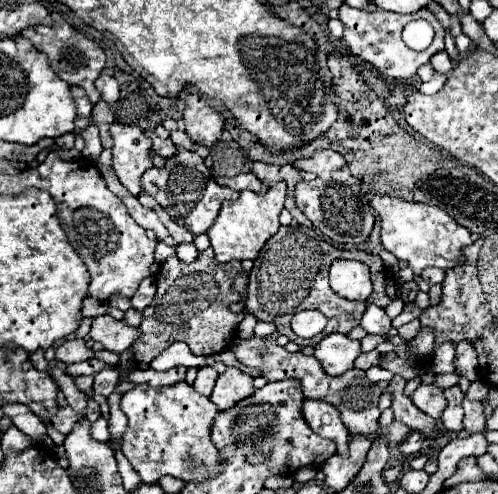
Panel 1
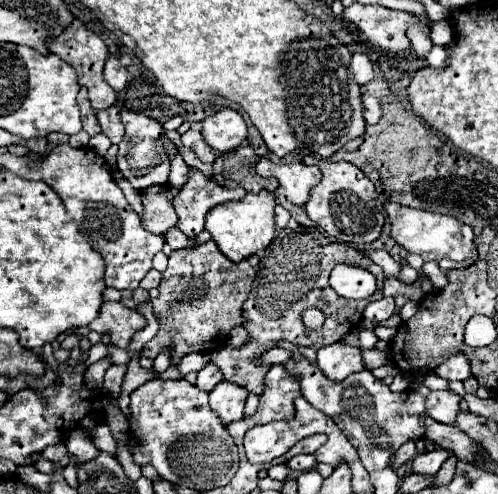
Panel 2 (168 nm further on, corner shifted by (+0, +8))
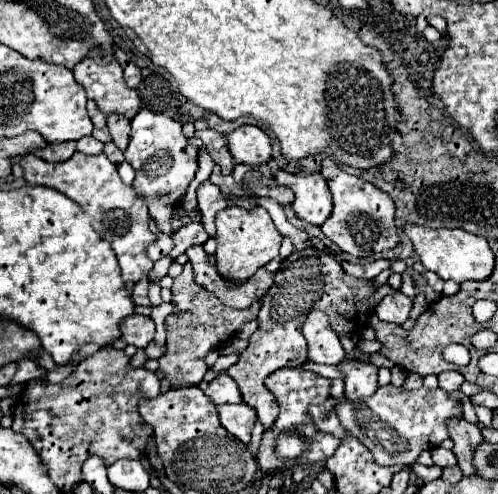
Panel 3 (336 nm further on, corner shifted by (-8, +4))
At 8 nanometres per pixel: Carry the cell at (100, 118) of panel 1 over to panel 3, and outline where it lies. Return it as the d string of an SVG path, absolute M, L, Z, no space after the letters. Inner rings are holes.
M110 114L108 116L108 130L112 134L112 142L120 150L126 150L128 138L130 138L130 120L120 116L120 114Z

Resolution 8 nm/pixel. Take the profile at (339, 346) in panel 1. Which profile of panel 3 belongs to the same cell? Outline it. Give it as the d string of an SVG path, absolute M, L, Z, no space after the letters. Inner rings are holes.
M344 358L336 368L344 374L344 396L348 400L362 400L378 388L378 368L370 362Z

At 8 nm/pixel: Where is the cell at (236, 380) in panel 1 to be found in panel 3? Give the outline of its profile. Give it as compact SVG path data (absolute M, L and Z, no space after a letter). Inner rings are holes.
M222 404L218 408L218 416L222 426L236 436L238 440L242 440L244 444L250 442L250 432L254 428L256 422L256 412L252 412L252 408L248 408L248 404Z

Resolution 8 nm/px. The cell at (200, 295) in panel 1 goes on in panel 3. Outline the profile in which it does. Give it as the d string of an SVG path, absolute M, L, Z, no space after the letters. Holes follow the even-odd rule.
M190 262L184 264L182 274L174 280L172 304L178 306L180 312L166 316L166 332L168 332L166 354L158 358L160 370L170 380L172 388L200 384L202 376L208 370L208 364L204 360L206 354L212 348L220 348L222 344L226 344L246 322L256 320L258 310L260 310L260 300L254 300L248 308L242 308L242 310L224 306L212 292L208 292L206 288L194 282L194 272L192 272Z

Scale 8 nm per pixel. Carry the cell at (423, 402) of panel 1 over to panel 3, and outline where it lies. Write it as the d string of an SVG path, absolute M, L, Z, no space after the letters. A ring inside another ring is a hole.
M454 416L452 422L448 422L448 432L450 438L454 440L454 454L458 458L458 466L464 472L464 476L474 474L474 466L472 466L472 452L474 448L480 444L482 440L482 432L478 430L478 426L468 424L464 418Z

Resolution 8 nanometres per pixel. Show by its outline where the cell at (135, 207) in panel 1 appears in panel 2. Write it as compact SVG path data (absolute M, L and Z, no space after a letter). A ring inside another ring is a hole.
M170 228L166 232L166 244L170 244L172 250L182 250L188 246L188 236L184 236L184 232L180 232L178 228Z

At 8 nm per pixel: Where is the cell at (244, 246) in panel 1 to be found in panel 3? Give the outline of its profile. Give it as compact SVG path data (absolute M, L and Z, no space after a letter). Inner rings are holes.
M228 206L216 214L216 268L218 274L230 282L244 282L248 280L258 268L268 264L272 258L278 256L282 234L276 230L272 218L264 208L240 208Z

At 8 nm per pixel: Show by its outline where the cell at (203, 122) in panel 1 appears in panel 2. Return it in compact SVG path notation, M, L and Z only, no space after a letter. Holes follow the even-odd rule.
M224 108L202 122L202 136L216 152L232 152L246 142L248 130L244 118L236 110Z

